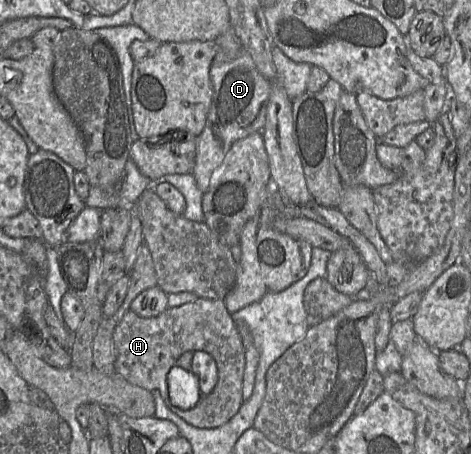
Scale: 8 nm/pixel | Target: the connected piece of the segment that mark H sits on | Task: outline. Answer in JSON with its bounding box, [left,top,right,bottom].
[113,297,245,428]

